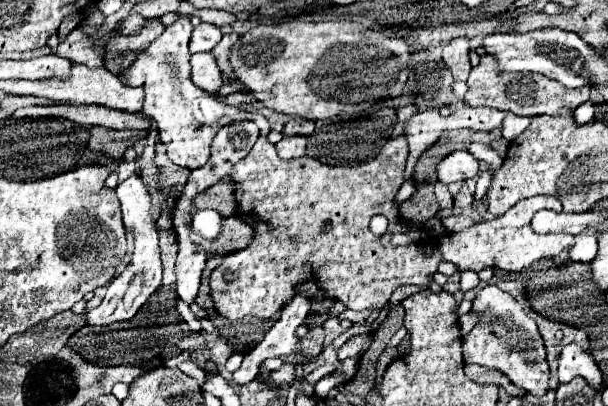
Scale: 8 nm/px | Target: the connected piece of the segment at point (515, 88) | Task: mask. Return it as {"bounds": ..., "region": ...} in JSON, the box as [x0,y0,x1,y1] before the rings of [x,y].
{"bounds":[464,54,590,116],"region":[[[484,54],[480,64],[474,66],[470,72],[468,92],[464,96],[464,102],[468,106],[490,106],[518,116],[540,116],[540,114],[560,116],[560,114],[572,114],[582,102],[588,102],[588,98],[590,98],[590,86],[570,90],[560,82],[554,82],[542,74],[502,72],[498,70],[498,62],[494,62],[490,54]]]}

